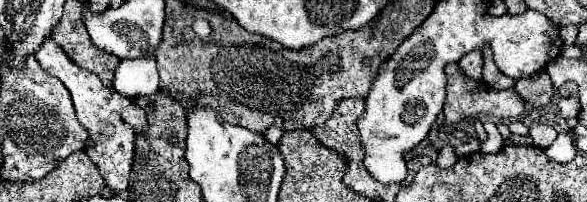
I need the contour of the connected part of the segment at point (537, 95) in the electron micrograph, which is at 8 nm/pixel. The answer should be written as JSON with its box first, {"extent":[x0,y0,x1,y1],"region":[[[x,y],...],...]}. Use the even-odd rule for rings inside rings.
{"extent":[515,72,553,106],"region":[[[547,72],[537,74],[533,78],[517,80],[515,90],[525,102],[529,102],[533,106],[545,106],[553,98],[553,84],[551,84],[551,78],[547,76]]]}

